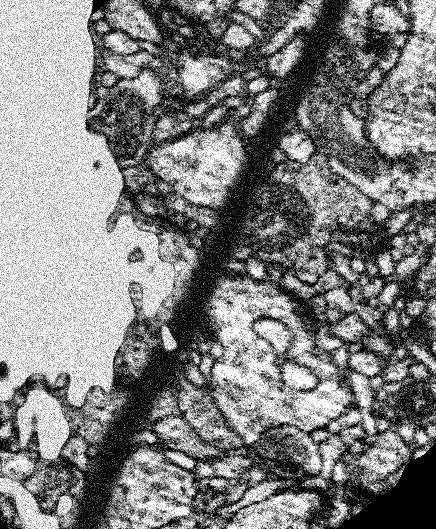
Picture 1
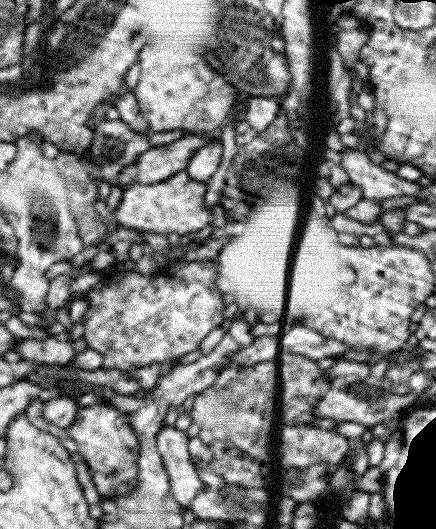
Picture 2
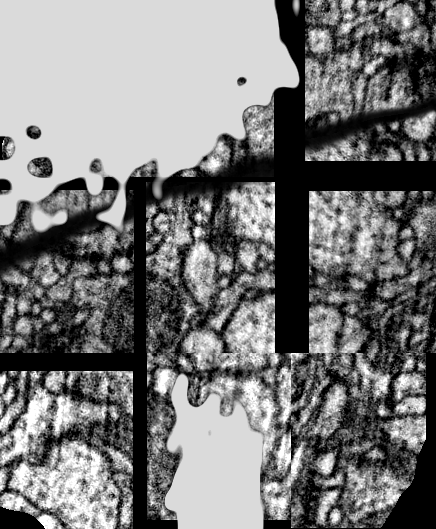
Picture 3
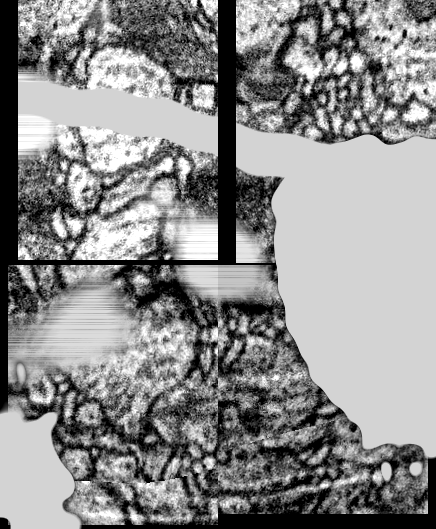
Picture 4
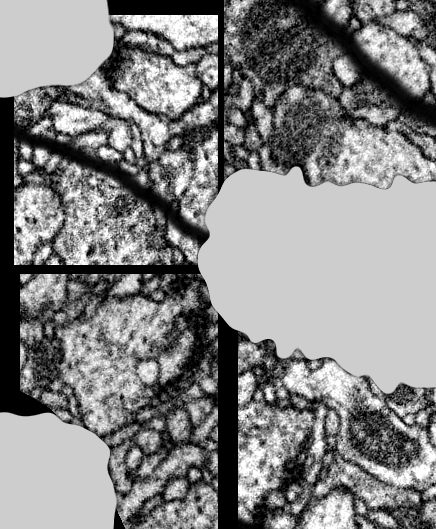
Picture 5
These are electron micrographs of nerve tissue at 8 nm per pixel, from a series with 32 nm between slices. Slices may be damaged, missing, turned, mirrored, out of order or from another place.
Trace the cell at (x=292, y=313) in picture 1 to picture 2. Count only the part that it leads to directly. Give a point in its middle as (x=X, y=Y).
(x=376, y=312)

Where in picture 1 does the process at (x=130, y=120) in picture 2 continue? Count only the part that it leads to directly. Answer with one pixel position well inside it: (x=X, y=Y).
(x=285, y=62)

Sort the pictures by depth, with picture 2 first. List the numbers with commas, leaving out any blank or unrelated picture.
2, 5, 4, 3, 1

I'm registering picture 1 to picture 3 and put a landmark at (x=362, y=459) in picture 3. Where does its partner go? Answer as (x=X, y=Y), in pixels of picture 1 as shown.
(x=196, y=21)

